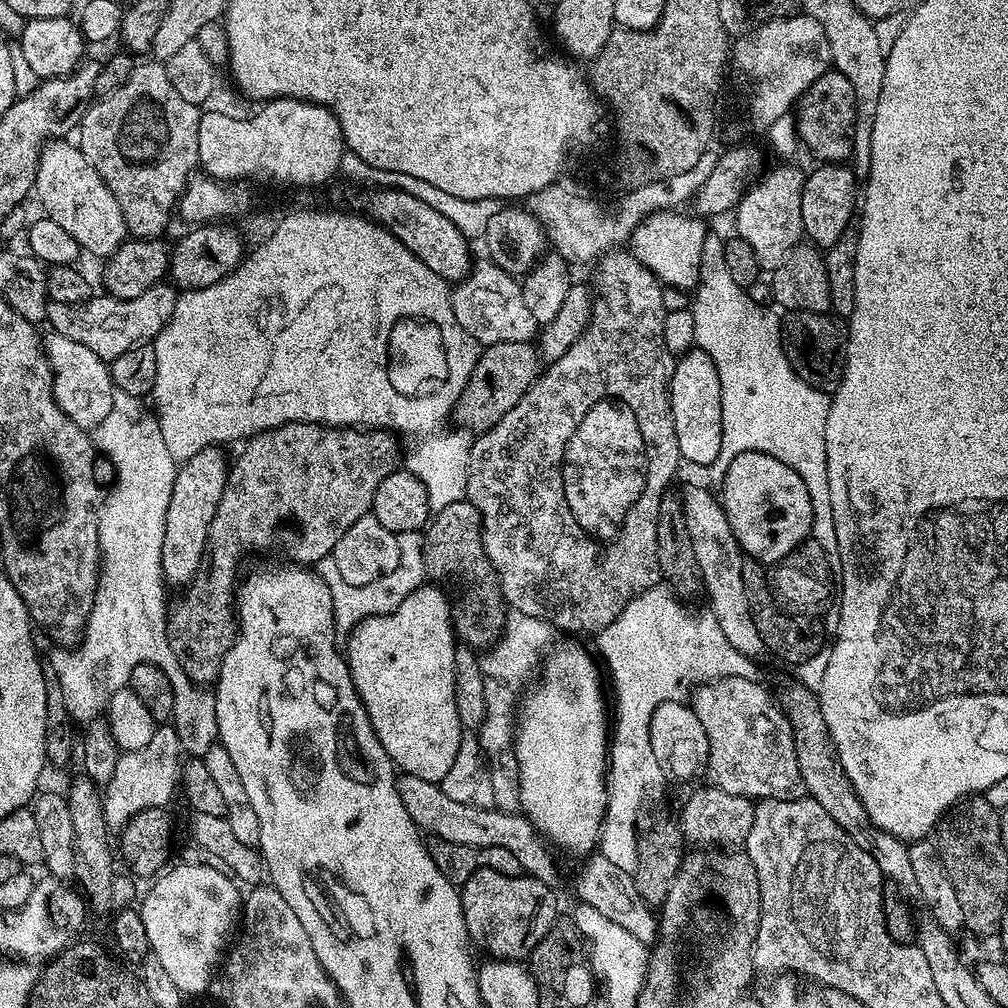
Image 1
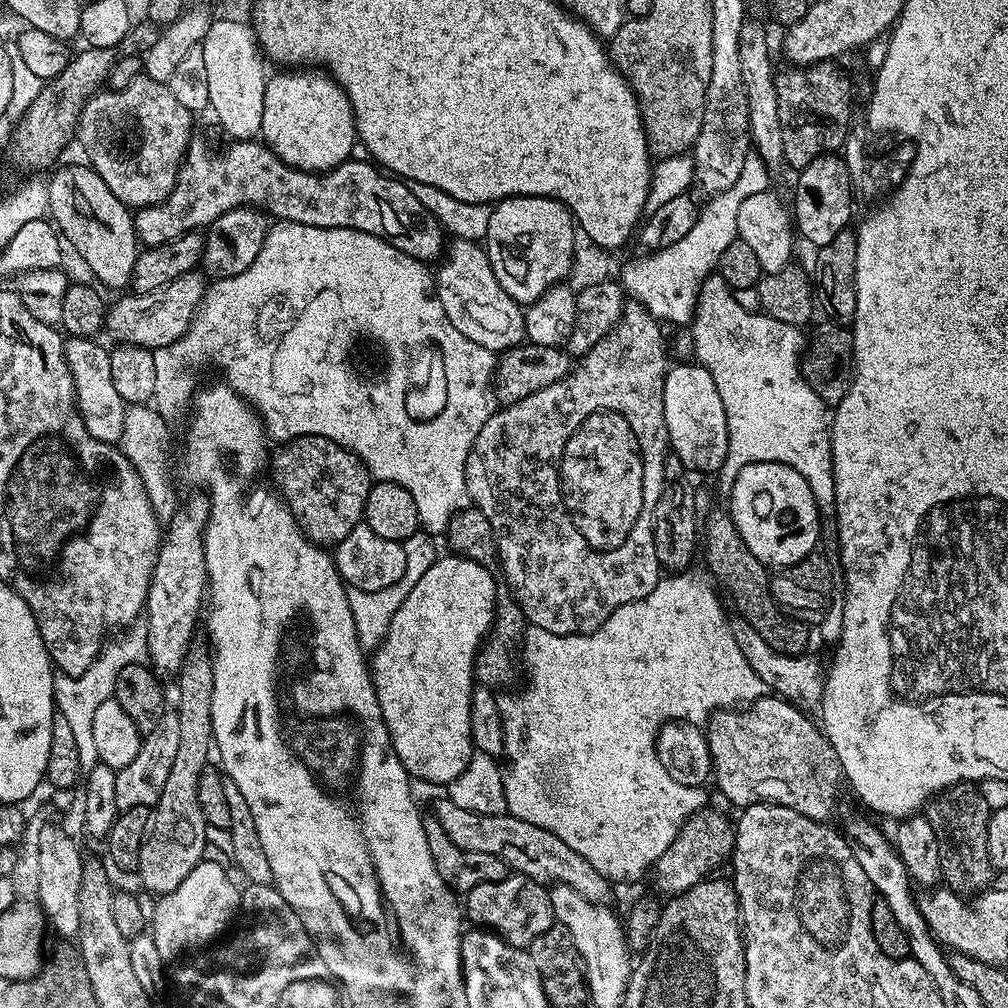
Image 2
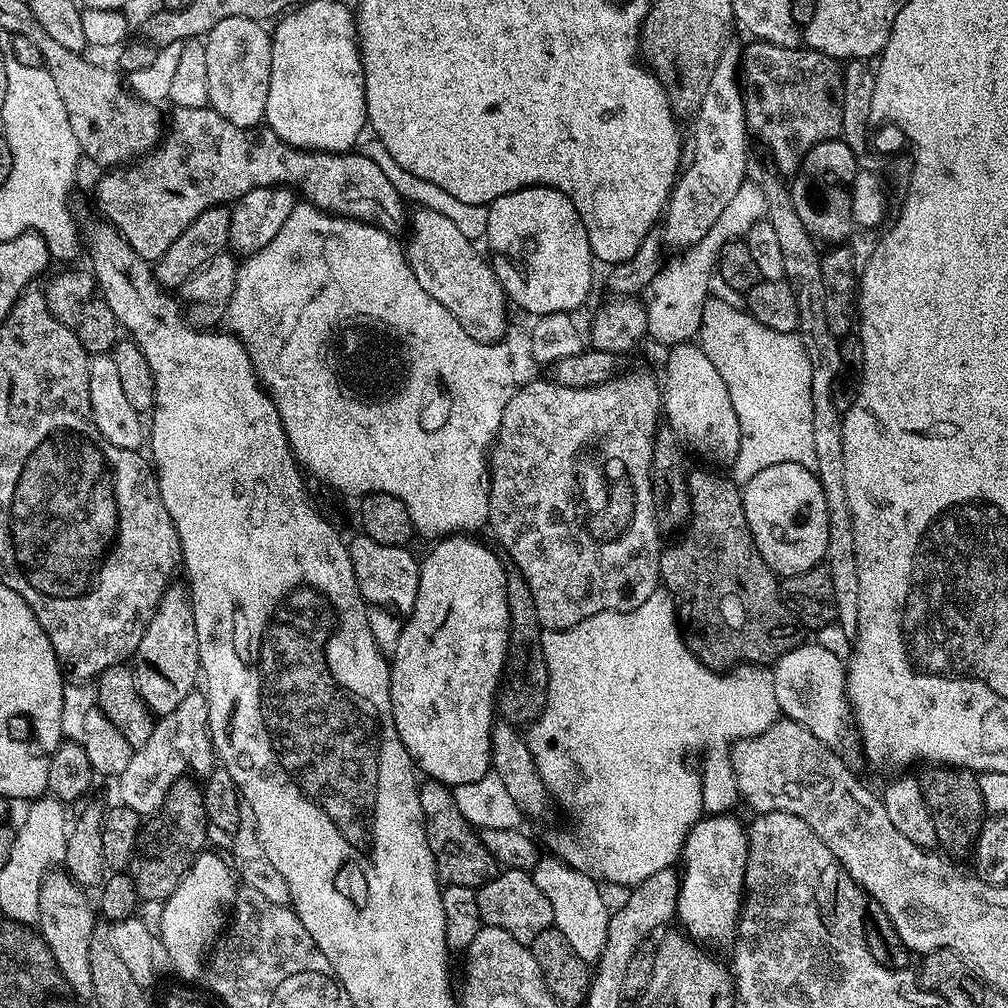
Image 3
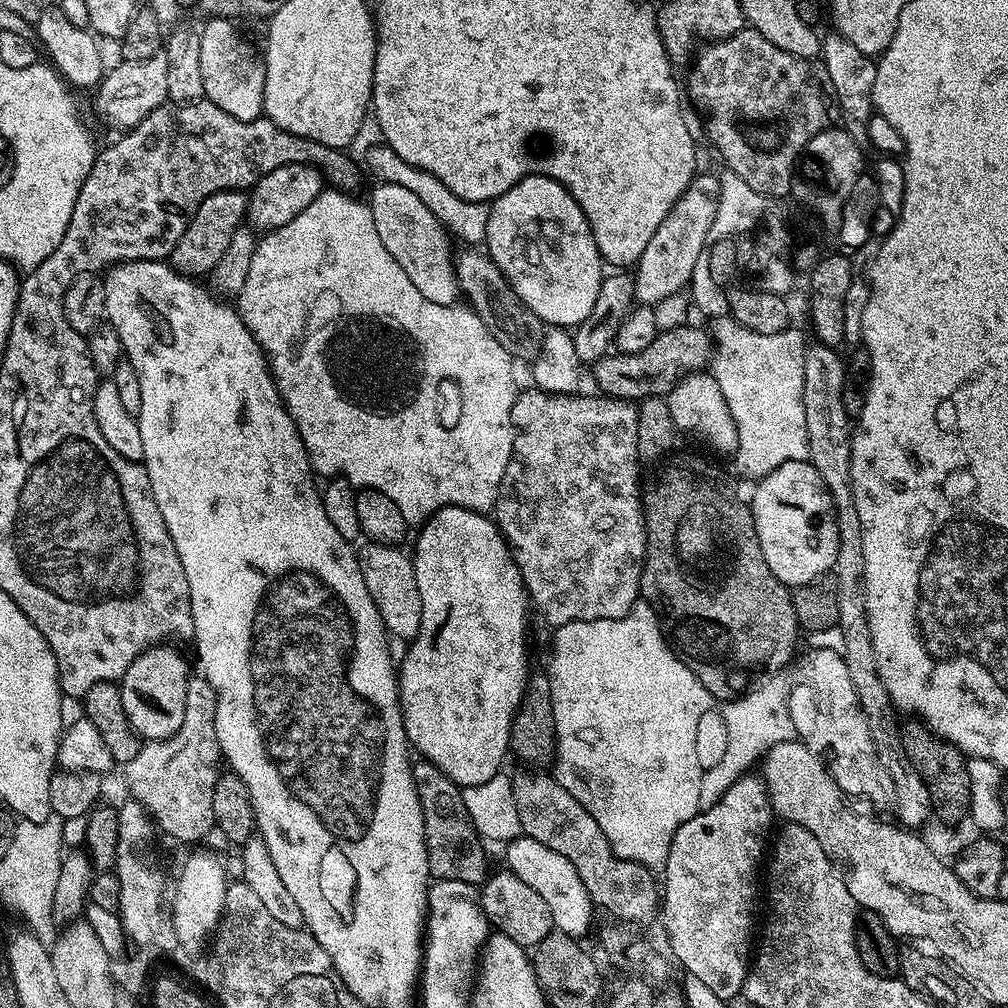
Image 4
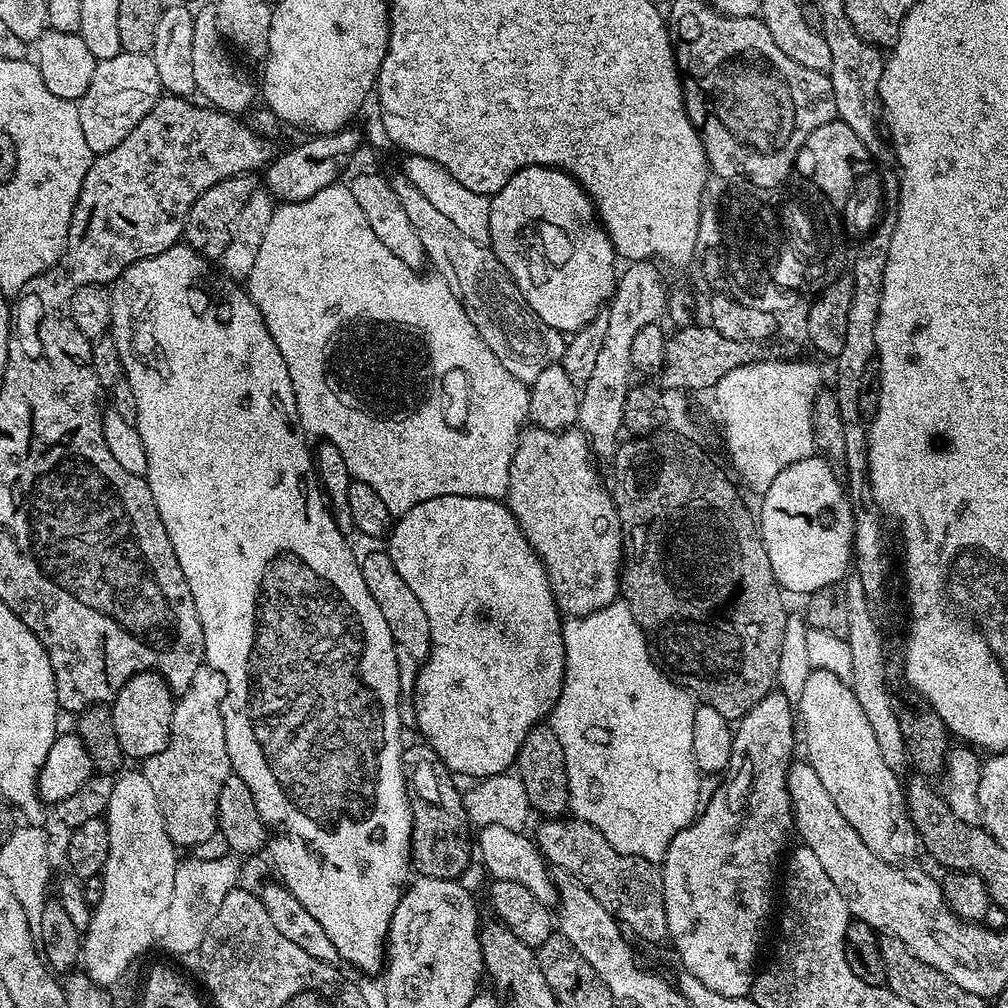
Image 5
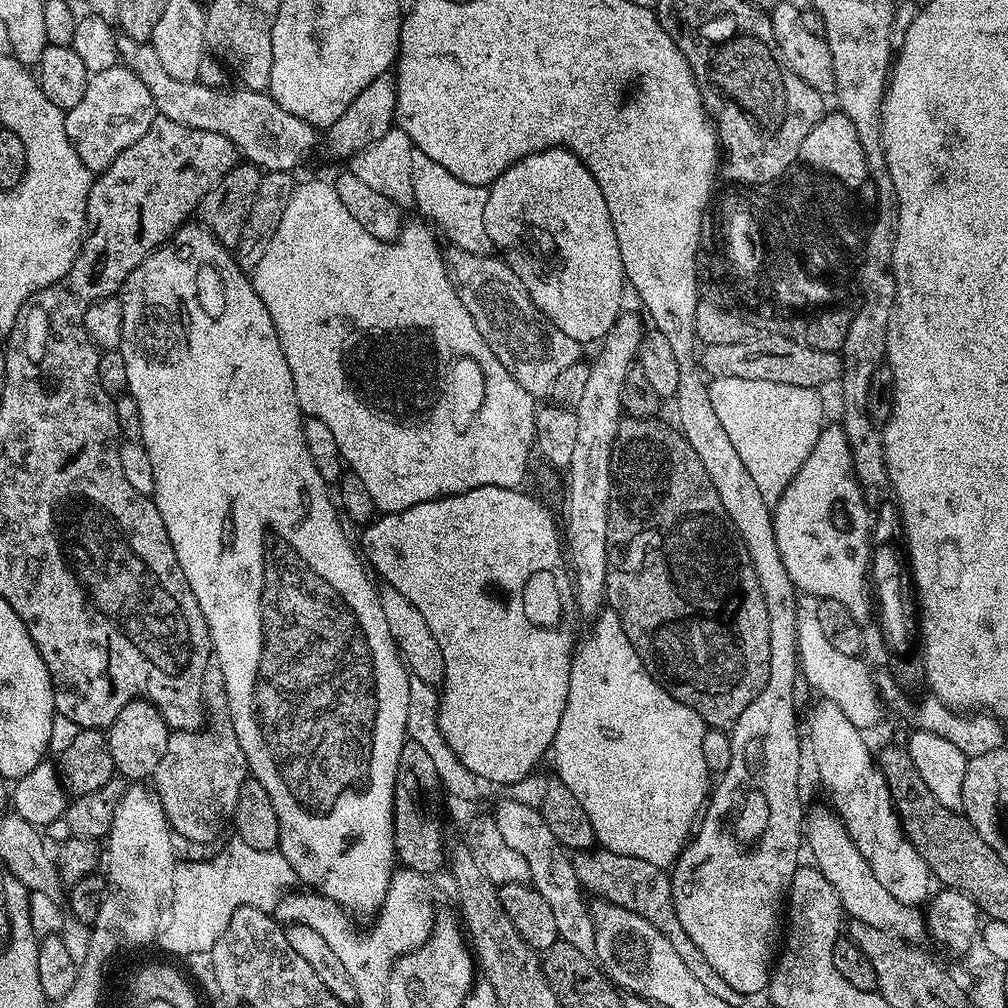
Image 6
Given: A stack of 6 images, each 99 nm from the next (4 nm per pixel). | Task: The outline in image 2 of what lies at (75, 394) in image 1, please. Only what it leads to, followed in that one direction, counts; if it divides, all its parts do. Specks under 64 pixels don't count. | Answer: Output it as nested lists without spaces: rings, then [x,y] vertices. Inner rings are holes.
[[[68,336],[64,341],[64,353],[76,387],[76,411],[83,418],[86,430],[104,444],[115,445],[124,429],[126,405],[110,375],[109,349],[96,342],[86,336]]]

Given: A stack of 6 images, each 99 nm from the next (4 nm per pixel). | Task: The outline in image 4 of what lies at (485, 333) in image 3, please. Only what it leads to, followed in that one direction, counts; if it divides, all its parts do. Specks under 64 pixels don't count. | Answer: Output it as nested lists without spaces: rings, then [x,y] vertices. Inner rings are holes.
[[[383,182],[376,186],[366,203],[372,211],[374,230],[378,230],[378,238],[382,238],[382,246],[386,246],[390,258],[406,270],[406,278],[418,286],[418,294],[422,294],[422,298],[430,298],[430,302],[439,304],[457,303],[461,290],[460,283],[456,281],[453,241],[448,229],[413,191]]]

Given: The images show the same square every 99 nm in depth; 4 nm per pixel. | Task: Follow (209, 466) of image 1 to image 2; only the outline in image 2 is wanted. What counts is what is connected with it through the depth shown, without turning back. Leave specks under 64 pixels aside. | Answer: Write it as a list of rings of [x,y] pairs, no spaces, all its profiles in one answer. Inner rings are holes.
[[[196,494],[193,500],[188,500],[179,505],[172,513],[166,524],[160,543],[160,550],[156,555],[156,566],[150,590],[148,591],[148,602],[146,605],[146,620],[148,616],[148,656],[151,667],[157,673],[164,672],[179,673],[188,657],[189,648],[193,647],[192,635],[196,632],[196,619],[201,619],[202,609],[206,604],[206,593],[208,591],[208,571],[206,570],[206,550],[204,549],[204,531],[208,525],[208,515],[212,505],[208,503],[207,495]]]

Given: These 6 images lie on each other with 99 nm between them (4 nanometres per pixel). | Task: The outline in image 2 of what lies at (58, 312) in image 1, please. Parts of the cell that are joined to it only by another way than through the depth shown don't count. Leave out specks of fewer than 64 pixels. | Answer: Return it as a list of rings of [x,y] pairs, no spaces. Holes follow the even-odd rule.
[[[193,270],[182,274],[182,278],[174,278],[166,286],[162,286],[153,292],[142,292],[139,294],[124,294],[121,300],[111,301],[106,312],[106,328],[112,331],[113,341],[121,344],[141,344],[143,348],[158,349],[173,344],[190,326],[190,322],[196,317],[196,311],[200,309],[200,303],[206,291],[205,273],[200,270]]]

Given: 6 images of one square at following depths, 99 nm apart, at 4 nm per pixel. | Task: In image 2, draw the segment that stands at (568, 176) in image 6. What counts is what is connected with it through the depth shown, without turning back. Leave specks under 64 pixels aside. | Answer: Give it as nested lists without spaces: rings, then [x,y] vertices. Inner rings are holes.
[[[507,196],[493,207],[483,243],[486,245],[488,265],[494,270],[502,290],[506,290],[517,304],[527,306],[539,300],[547,288],[561,283],[564,269],[572,267],[571,240],[577,234],[578,225],[572,212],[560,200],[552,200],[549,196]]]

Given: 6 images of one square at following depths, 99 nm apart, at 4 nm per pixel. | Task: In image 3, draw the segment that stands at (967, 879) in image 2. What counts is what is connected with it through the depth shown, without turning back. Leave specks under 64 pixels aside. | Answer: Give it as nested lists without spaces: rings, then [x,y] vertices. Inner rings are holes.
[[[928,766],[925,769],[924,773],[919,773],[918,779],[926,806],[930,806],[930,814],[934,818],[936,839],[942,848],[944,844],[945,853],[967,857],[973,851],[980,827],[986,819],[977,773],[951,766]]]

